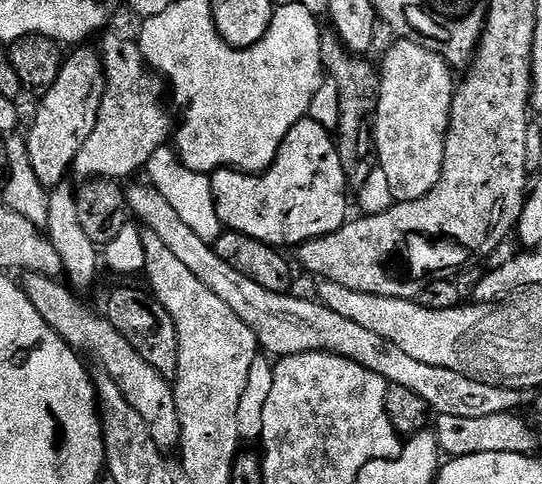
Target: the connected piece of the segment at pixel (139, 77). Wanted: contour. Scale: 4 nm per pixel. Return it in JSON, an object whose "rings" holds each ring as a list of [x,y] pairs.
{"rings":[[[105,34],[103,36],[103,38],[105,37],[104,44],[102,44],[101,47],[98,47],[99,54],[102,56],[103,60],[105,77],[105,93],[101,99],[101,109],[98,113],[97,124],[94,125],[94,131],[92,134],[90,134],[90,137],[87,138],[86,143],[82,145],[82,149],[78,153],[74,164],[74,171],[77,171],[77,173],[81,175],[79,178],[84,181],[90,179],[111,179],[113,181],[120,181],[123,180],[123,175],[132,175],[136,170],[139,169],[139,167],[140,170],[147,168],[148,162],[150,161],[150,157],[153,155],[153,153],[155,153],[158,148],[165,146],[165,144],[167,144],[174,135],[174,115],[171,115],[171,113],[168,112],[168,107],[166,104],[164,104],[164,95],[166,99],[165,84],[162,82],[161,76],[157,75],[156,72],[144,62],[144,58],[140,52],[139,42],[132,40],[131,43],[130,40],[119,39],[119,37],[116,35],[107,35],[108,34]]]}

